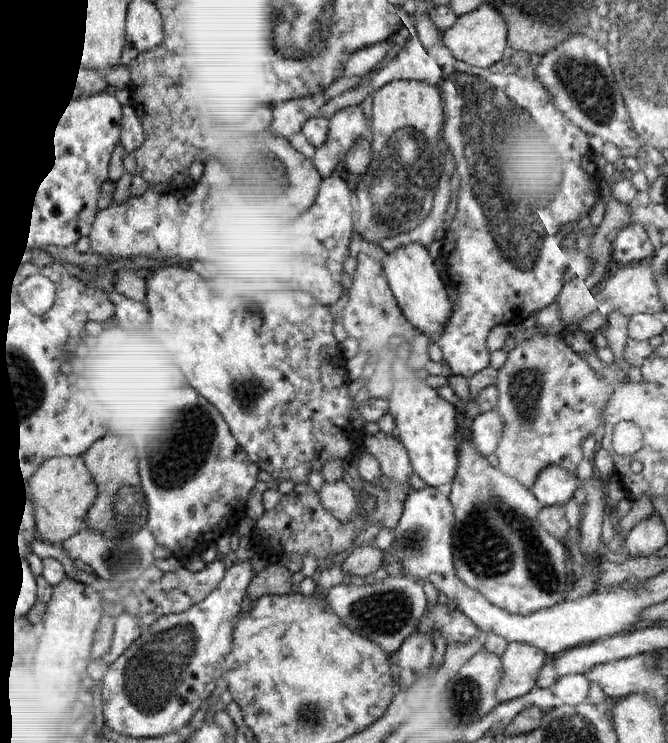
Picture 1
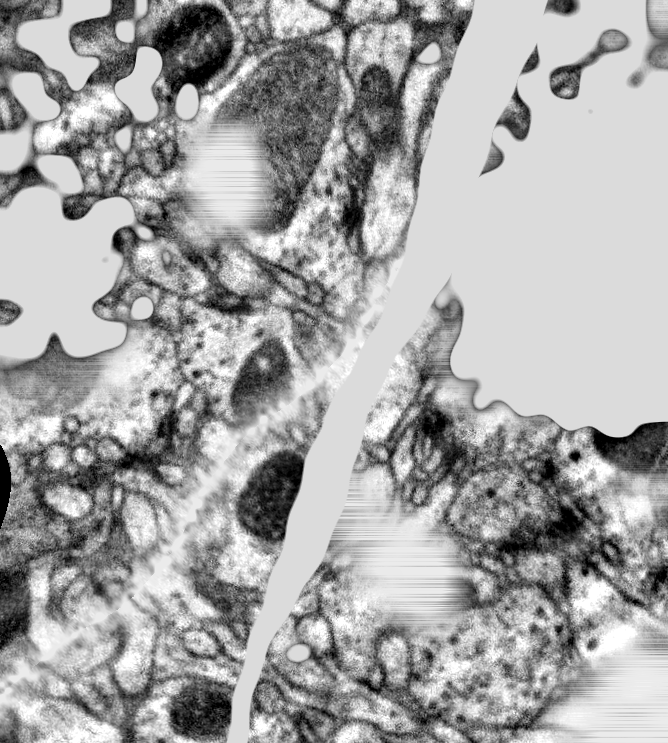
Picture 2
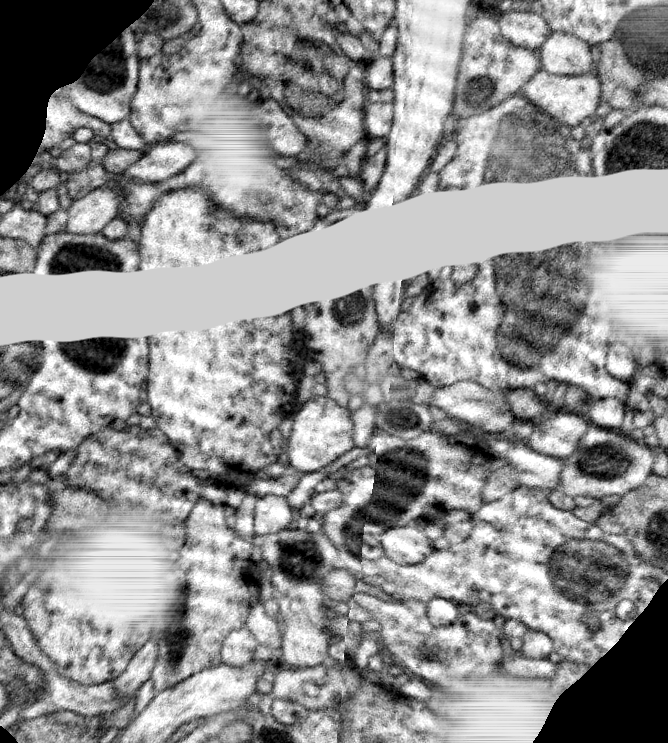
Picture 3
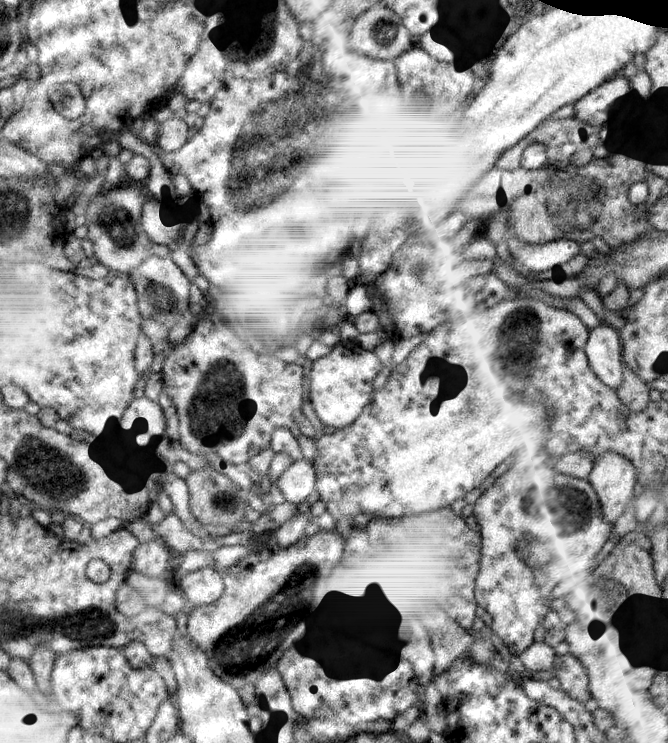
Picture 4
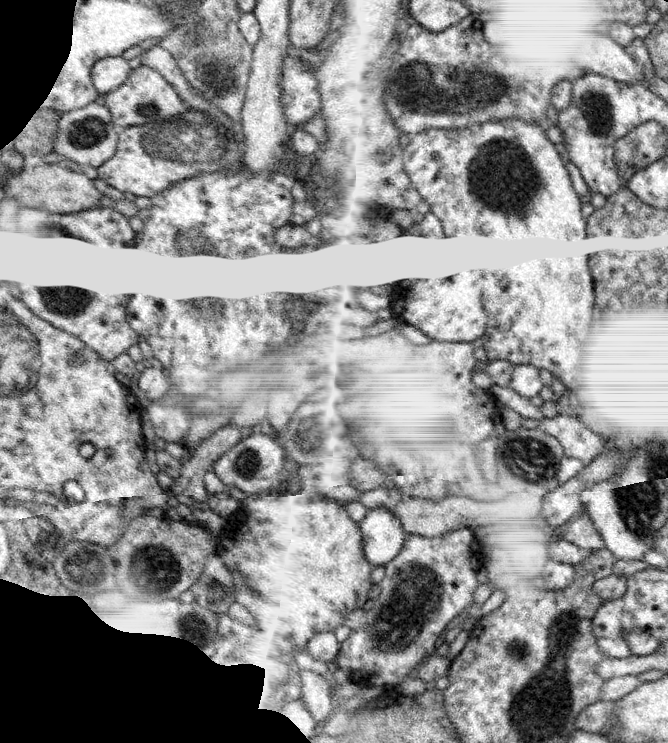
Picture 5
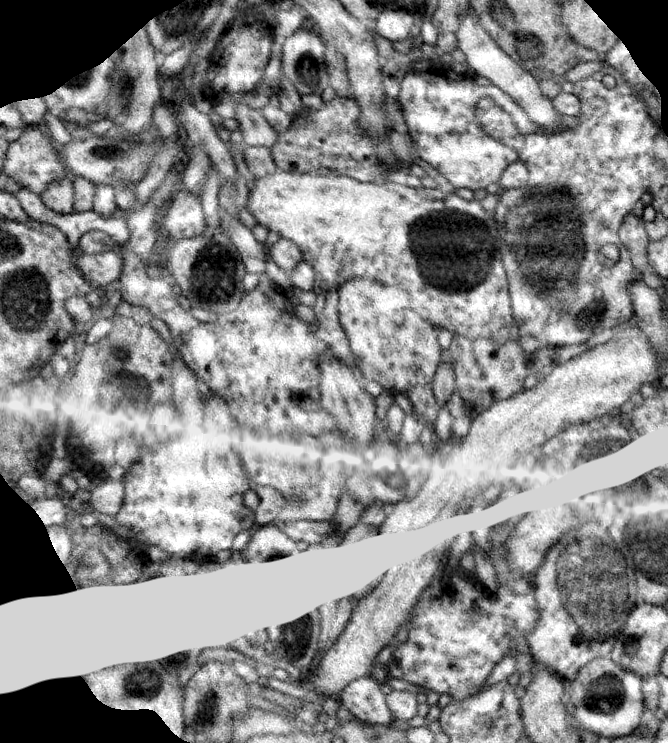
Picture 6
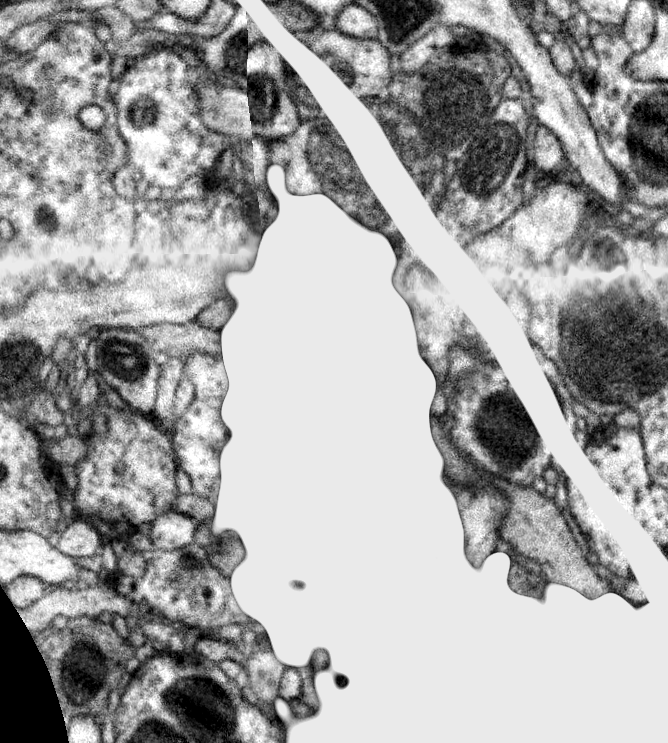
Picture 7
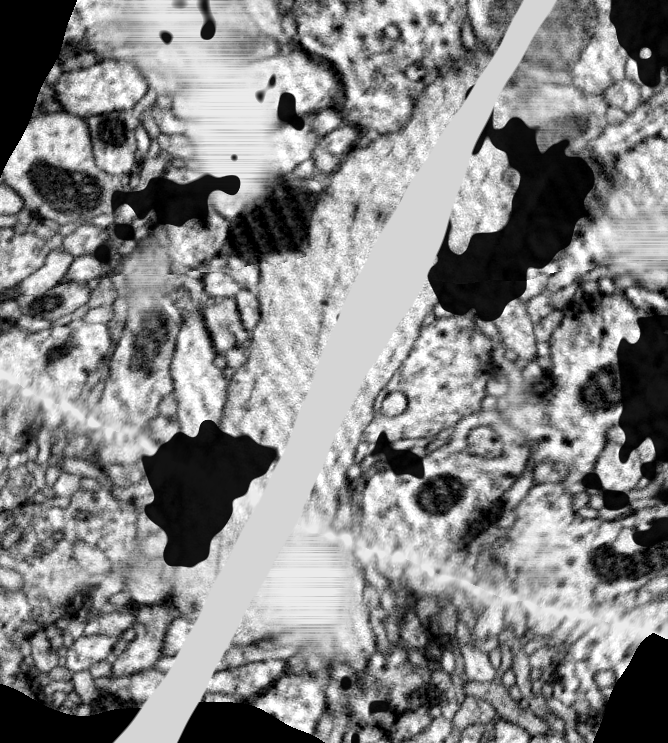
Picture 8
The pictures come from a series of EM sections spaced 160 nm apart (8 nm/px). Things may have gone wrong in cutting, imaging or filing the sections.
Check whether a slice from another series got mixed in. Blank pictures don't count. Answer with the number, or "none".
8

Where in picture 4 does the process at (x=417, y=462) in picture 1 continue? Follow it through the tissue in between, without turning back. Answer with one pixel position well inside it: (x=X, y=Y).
(x=341, y=383)

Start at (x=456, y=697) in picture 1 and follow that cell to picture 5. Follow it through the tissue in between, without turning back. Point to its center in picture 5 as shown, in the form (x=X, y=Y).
(x=561, y=502)

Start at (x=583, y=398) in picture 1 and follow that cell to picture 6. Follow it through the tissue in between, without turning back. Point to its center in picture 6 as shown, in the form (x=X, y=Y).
(x=257, y=358)

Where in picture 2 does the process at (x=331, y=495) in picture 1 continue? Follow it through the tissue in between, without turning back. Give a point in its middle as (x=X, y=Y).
(x=365, y=600)

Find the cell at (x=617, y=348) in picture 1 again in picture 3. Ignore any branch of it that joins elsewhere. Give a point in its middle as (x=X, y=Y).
(x=557, y=436)

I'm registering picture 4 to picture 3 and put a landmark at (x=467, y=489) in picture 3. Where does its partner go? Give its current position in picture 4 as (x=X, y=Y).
(x=167, y=332)

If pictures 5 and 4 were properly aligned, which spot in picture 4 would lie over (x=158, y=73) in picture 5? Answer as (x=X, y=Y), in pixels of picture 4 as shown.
(x=464, y=83)

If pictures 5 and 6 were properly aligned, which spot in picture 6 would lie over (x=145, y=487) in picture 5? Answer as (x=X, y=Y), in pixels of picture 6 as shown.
(x=294, y=740)

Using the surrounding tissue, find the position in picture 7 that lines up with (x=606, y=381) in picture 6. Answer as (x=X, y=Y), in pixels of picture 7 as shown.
(x=548, y=207)

